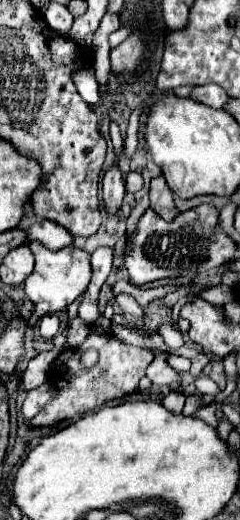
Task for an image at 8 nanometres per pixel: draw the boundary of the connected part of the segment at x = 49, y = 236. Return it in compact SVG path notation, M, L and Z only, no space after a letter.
M45 219L27 229L27 243L35 241L35 239L39 243L43 243L47 249L63 249L63 247L69 247L73 241L73 237L69 235L67 229L59 227L57 223L45 221Z

